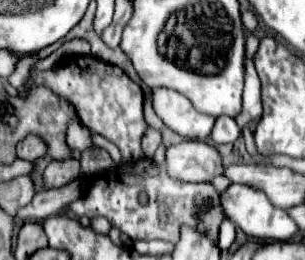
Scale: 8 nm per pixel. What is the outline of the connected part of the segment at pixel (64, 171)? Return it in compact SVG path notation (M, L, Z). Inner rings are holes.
M73 157L63 159L63 161L51 161L43 173L47 187L63 187L67 185L71 179L77 179L79 175L79 161Z

